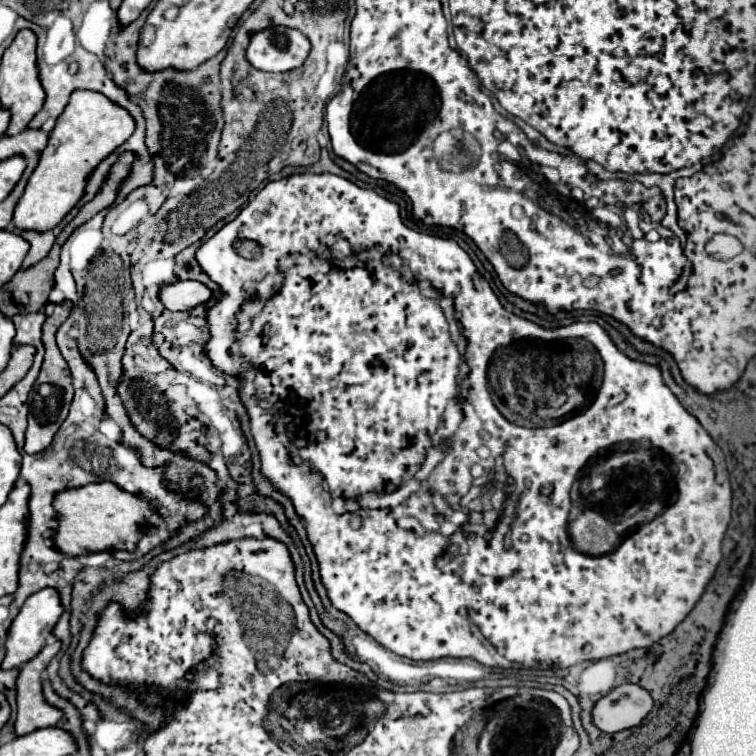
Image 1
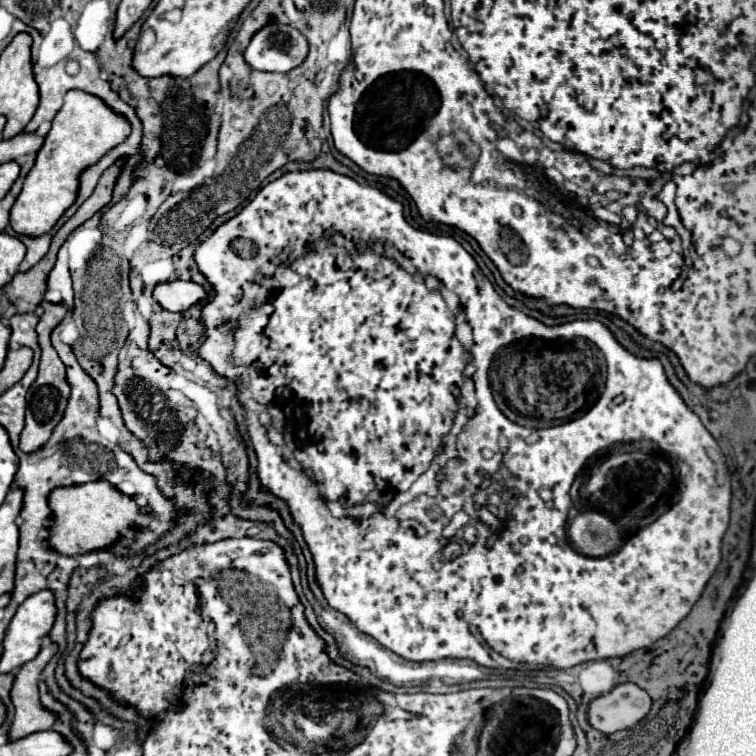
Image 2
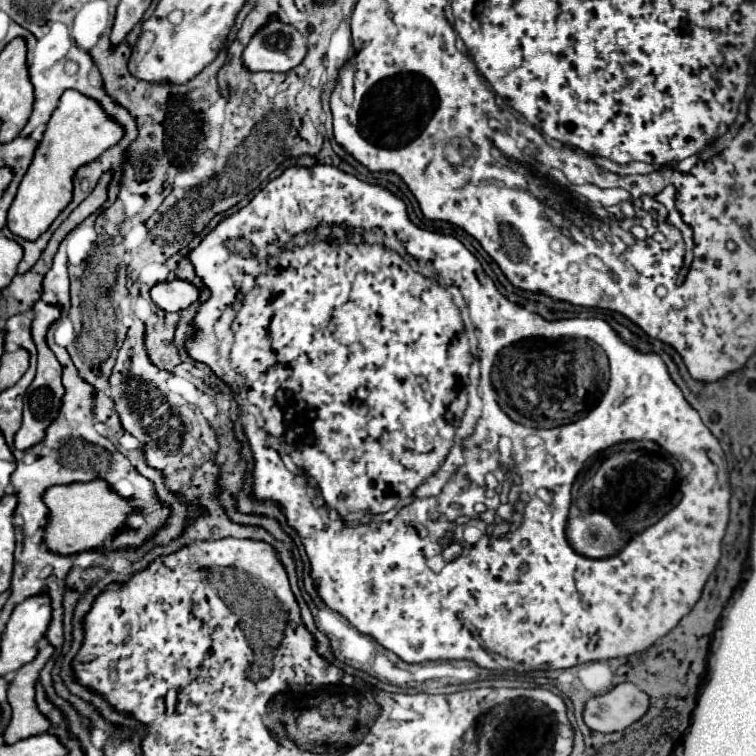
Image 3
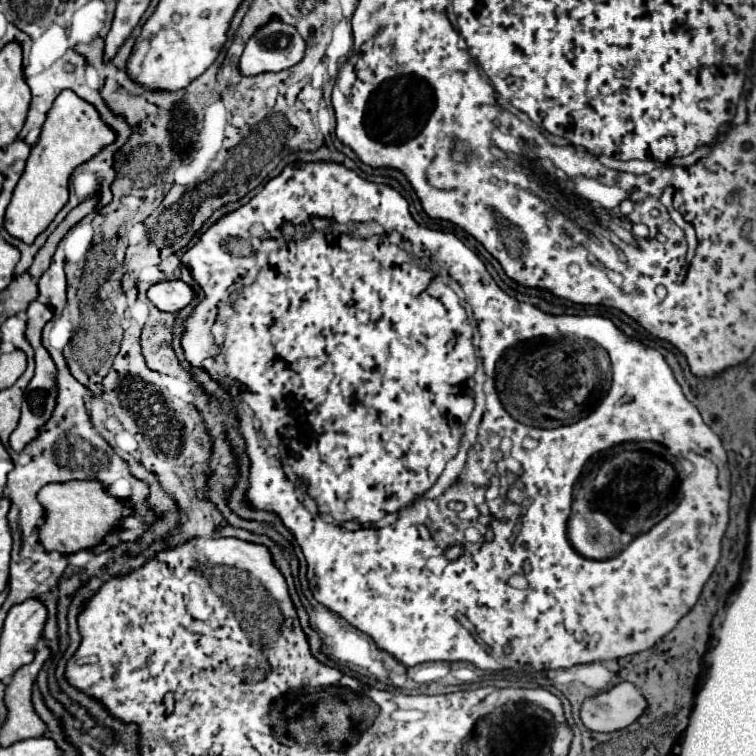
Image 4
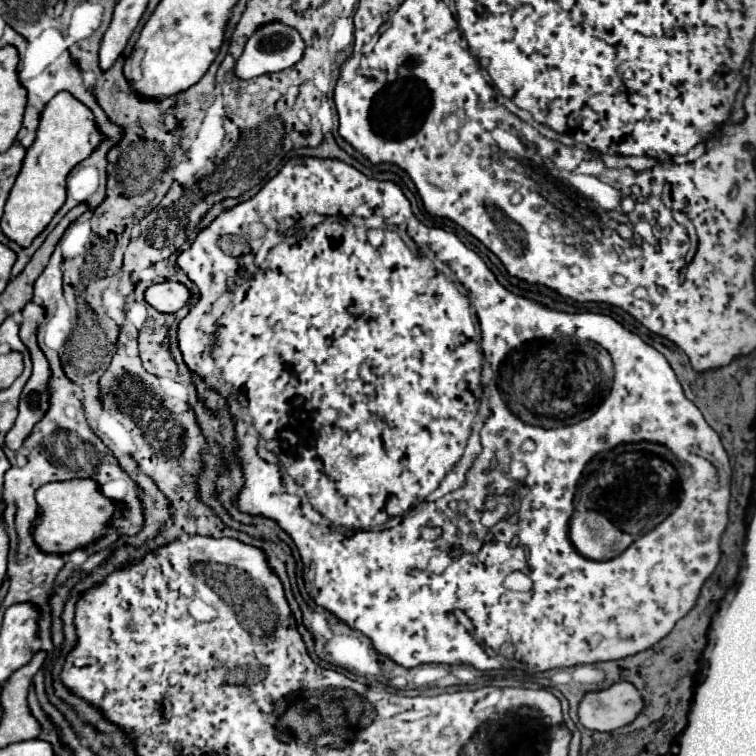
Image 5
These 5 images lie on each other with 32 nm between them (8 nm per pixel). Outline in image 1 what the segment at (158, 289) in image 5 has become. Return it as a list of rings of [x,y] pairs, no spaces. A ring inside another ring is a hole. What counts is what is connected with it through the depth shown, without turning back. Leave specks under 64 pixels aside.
[[[186,280],[186,282],[174,282],[174,284],[164,284],[160,286],[158,298],[168,310],[190,310],[202,302],[208,302],[210,290],[196,282],[196,280]]]

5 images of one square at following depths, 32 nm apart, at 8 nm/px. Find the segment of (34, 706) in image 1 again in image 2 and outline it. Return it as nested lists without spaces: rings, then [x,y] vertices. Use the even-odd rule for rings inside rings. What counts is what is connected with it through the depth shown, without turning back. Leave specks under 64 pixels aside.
[[[44,638],[38,656],[34,660],[30,660],[28,664],[24,664],[16,672],[14,684],[10,690],[12,704],[16,706],[14,708],[14,720],[12,720],[12,726],[8,730],[10,742],[20,740],[20,738],[34,734],[34,732],[42,732],[42,730],[52,728],[56,718],[52,712],[48,712],[40,706],[38,680],[40,680],[42,668],[56,654],[56,650],[58,650],[58,646],[50,638]]]

